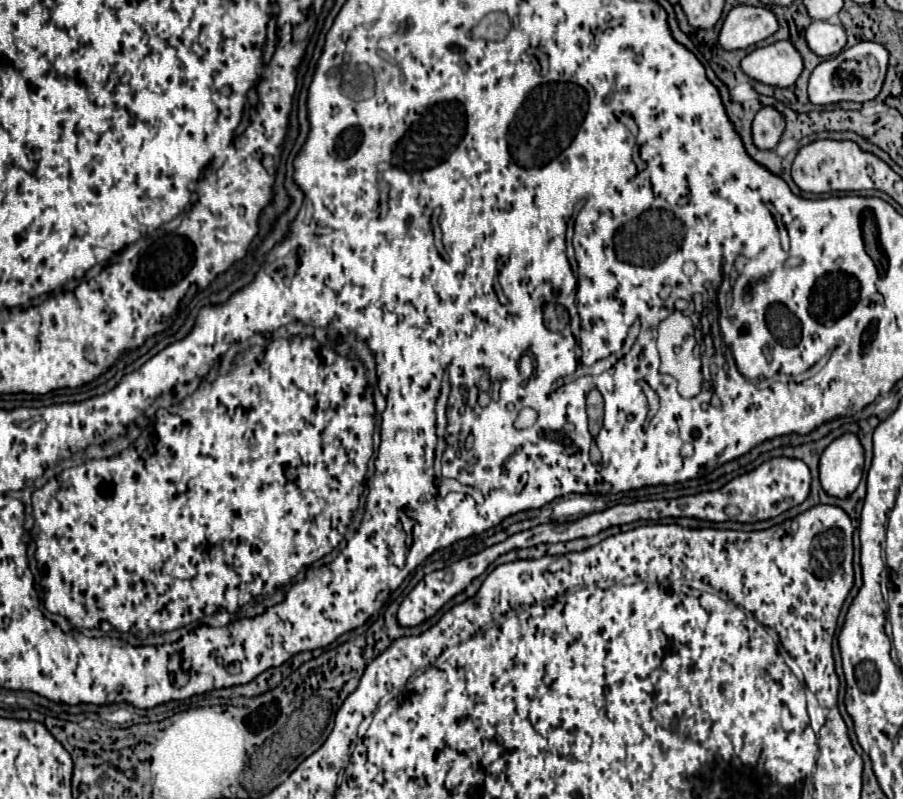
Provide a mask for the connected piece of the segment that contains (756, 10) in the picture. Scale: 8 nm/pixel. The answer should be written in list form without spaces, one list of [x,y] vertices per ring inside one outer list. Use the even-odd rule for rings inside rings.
[[[733,7],[719,31],[719,45],[725,51],[747,49],[777,31],[777,19],[767,7]]]

